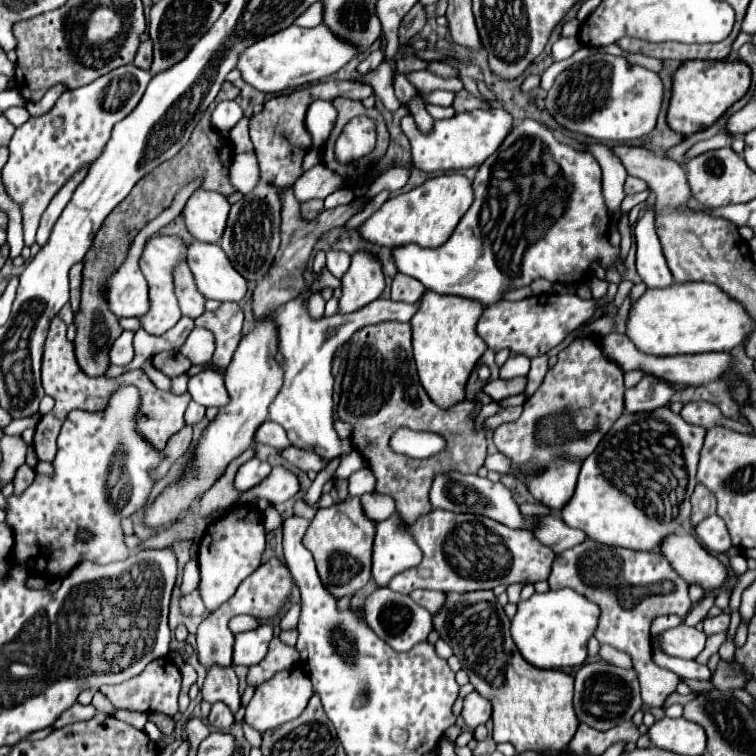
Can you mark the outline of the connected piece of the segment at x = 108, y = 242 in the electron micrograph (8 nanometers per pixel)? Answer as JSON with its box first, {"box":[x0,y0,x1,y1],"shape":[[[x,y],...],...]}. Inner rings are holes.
{"box":[75,113,233,377],"shape":[[[203,113],[203,117],[199,119],[199,123],[193,129],[191,139],[187,141],[187,145],[179,151],[179,155],[175,155],[173,159],[161,163],[159,167],[155,167],[155,171],[151,171],[151,175],[145,175],[131,191],[131,195],[127,195],[127,199],[123,199],[123,203],[119,203],[111,215],[107,215],[107,219],[103,221],[101,231],[97,231],[91,249],[85,253],[83,257],[83,291],[81,291],[81,311],[75,315],[75,327],[77,327],[77,337],[75,337],[75,355],[77,355],[77,363],[79,367],[85,371],[85,375],[89,377],[101,377],[107,373],[109,369],[109,349],[113,345],[113,341],[121,335],[121,327],[119,327],[119,319],[115,315],[111,315],[107,301],[103,299],[103,279],[107,279],[107,275],[111,275],[111,271],[115,271],[115,267],[119,267],[119,263],[123,263],[135,235],[151,221],[155,219],[161,211],[165,211],[173,197],[177,195],[177,191],[181,187],[185,187],[189,181],[193,179],[203,179],[201,189],[213,189],[219,191],[223,195],[233,193],[233,185],[227,179],[229,167],[231,167],[231,159],[233,159],[233,147],[231,143],[221,137],[209,123],[209,113]]]}

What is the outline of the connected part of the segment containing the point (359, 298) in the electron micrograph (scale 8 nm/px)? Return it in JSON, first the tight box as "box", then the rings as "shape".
{"box":[339,253,385,313],"shape":[[[355,253],[351,267],[343,275],[343,295],[339,299],[339,313],[355,313],[375,301],[385,289],[381,263],[369,253]]]}

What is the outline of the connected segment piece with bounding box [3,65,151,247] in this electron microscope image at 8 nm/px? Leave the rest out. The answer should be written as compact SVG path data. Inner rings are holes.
M123 65L117 67L115 71L99 77L97 81L73 89L73 91L65 91L55 107L45 113L43 117L31 117L25 125L17 127L11 143L9 143L9 161L3 167L3 183L7 193L11 195L13 201L17 201L21 205L23 211L23 229L25 229L25 245L31 247L35 243L35 231L39 227L39 215L47 209L49 201L53 199L55 191L59 191L59 187L63 187L63 183L85 163L93 163L99 155L99 151L103 151L103 143L107 143L109 135L111 135L111 127L115 123L119 123L121 119L125 119L131 109L135 109L135 105L139 103L139 99L143 97L143 91L147 87L151 79L149 71L143 71L135 65Z

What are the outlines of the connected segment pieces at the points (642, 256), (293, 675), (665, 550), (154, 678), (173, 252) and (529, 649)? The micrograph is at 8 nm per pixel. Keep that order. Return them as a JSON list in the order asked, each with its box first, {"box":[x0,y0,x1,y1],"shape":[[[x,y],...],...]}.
[{"box":[635,211,673,287],"shape":[[[647,211],[635,225],[637,239],[637,271],[647,287],[667,287],[673,283],[673,275],[667,267],[661,243],[655,231],[655,215]]]},{"box":[245,665,313,733],"shape":[[[293,665],[289,669],[279,671],[277,675],[273,675],[269,681],[261,683],[259,687],[255,687],[255,695],[249,701],[247,709],[245,709],[245,723],[249,723],[251,727],[259,729],[261,733],[267,729],[275,729],[295,717],[301,715],[301,711],[305,709],[307,701],[313,695],[313,685],[307,679],[307,673],[303,671],[303,665]]]},{"box":[661,535,727,591],"shape":[[[667,535],[661,543],[661,553],[679,577],[691,585],[701,585],[705,591],[719,589],[727,581],[727,569],[693,535]]]},{"box":[99,657,181,717],"shape":[[[159,657],[155,661],[151,661],[141,675],[119,683],[119,685],[107,685],[101,687],[99,691],[103,695],[109,697],[109,701],[117,707],[117,709],[127,709],[127,711],[141,711],[141,713],[163,713],[173,717],[177,713],[177,697],[179,697],[179,689],[181,689],[181,673],[177,669],[177,665],[173,663],[171,657]]]},{"box":[139,237,187,333],"shape":[[[151,237],[147,239],[141,259],[139,259],[139,267],[149,283],[149,311],[139,319],[141,321],[141,329],[145,329],[147,333],[165,333],[167,329],[171,329],[179,319],[181,319],[181,311],[173,293],[173,279],[171,279],[171,267],[175,267],[175,263],[179,263],[179,259],[187,257],[187,247],[181,243],[179,237]]]},{"box":[511,589,599,669],"shape":[[[559,589],[559,591],[547,591],[547,593],[535,593],[527,601],[519,601],[517,613],[511,619],[511,637],[521,653],[521,657],[539,669],[561,669],[561,667],[575,667],[581,665],[587,657],[587,639],[593,637],[595,621],[599,621],[599,607],[591,603],[589,599],[583,599],[583,595],[571,591],[571,589]]]}]

